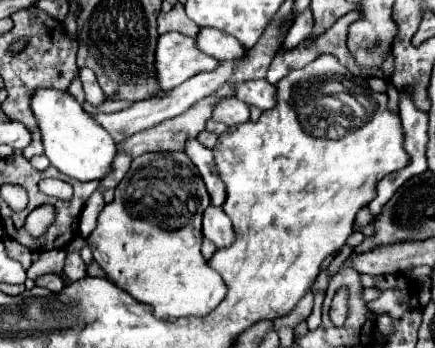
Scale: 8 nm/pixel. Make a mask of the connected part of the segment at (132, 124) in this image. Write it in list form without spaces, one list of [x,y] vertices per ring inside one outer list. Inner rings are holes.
[[[248,48],[244,52],[242,58],[234,58],[234,62],[220,62],[220,66],[216,66],[216,70],[208,70],[208,72],[200,72],[196,76],[192,76],[188,82],[176,86],[176,90],[172,90],[168,96],[164,98],[150,98],[150,100],[142,100],[142,102],[134,102],[130,108],[126,110],[120,110],[120,112],[114,112],[114,114],[96,114],[94,118],[108,130],[108,134],[112,134],[112,138],[116,142],[122,142],[124,138],[140,132],[140,130],[146,130],[146,128],[152,128],[164,120],[170,120],[174,116],[180,116],[182,112],[186,112],[190,106],[196,104],[196,100],[200,98],[206,98],[208,94],[214,94],[230,76],[232,76],[232,70],[236,70],[236,66],[246,58],[248,54]]]

